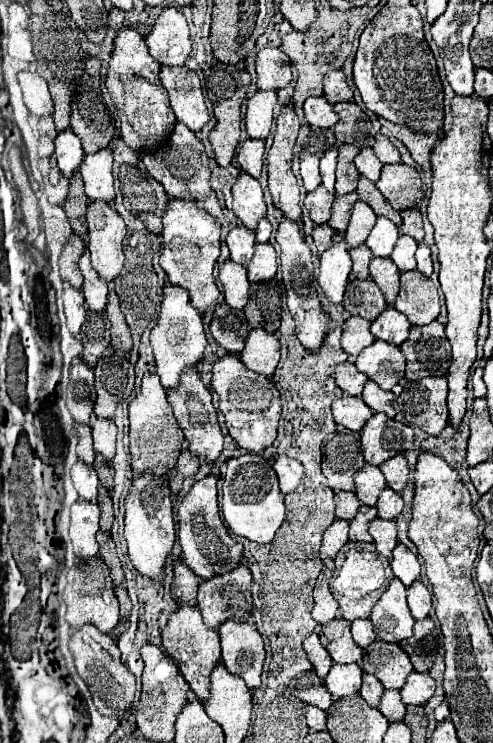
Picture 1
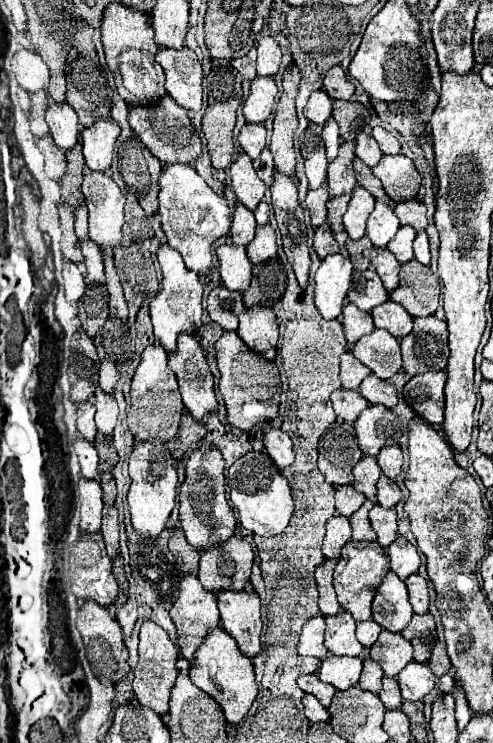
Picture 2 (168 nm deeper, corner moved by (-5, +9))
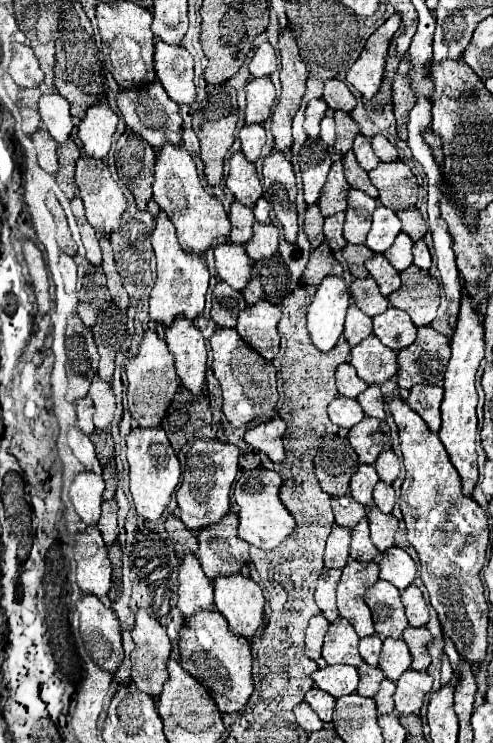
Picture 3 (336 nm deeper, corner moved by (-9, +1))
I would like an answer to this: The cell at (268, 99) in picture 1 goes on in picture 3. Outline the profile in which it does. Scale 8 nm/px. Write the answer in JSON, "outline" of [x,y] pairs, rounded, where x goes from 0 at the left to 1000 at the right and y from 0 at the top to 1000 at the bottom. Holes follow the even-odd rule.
{"outline":[[[511,105],[499,113],[499,167],[531,167],[548,153],[560,135],[560,121],[548,105]]]}

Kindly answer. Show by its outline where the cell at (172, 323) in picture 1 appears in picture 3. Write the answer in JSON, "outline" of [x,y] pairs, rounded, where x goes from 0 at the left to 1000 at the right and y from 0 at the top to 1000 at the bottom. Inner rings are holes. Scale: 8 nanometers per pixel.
{"outline":[[[320,288],[312,312],[304,318],[316,350],[320,350],[320,374],[304,396],[304,428],[312,436],[329,436],[345,441],[361,425],[373,425],[381,433],[398,433],[414,420],[414,401],[422,390],[422,361],[414,347],[385,347],[361,328],[353,301],[337,293],[337,288]]]}

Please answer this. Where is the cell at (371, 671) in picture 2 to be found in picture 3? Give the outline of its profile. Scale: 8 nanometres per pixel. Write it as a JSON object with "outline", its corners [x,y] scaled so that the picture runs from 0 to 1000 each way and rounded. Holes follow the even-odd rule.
{"outline":[[[734,894],[726,899],[730,907],[730,921],[726,921],[726,934],[730,937],[759,937],[771,926],[771,918],[779,915],[779,907],[767,896],[751,896],[751,894]]]}

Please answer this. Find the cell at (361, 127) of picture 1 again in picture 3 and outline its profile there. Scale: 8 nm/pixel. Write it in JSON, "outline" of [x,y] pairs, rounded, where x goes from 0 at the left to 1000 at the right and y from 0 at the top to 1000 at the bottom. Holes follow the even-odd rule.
{"outline":[[[694,148],[677,151],[677,162],[682,162],[682,183],[686,183],[677,194],[677,205],[702,207],[714,202],[714,191],[730,178],[730,170],[706,151],[694,151]]]}

